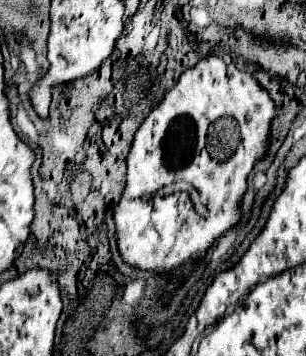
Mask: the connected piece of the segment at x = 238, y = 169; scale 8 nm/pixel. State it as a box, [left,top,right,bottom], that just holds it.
[115,56,275,274]

